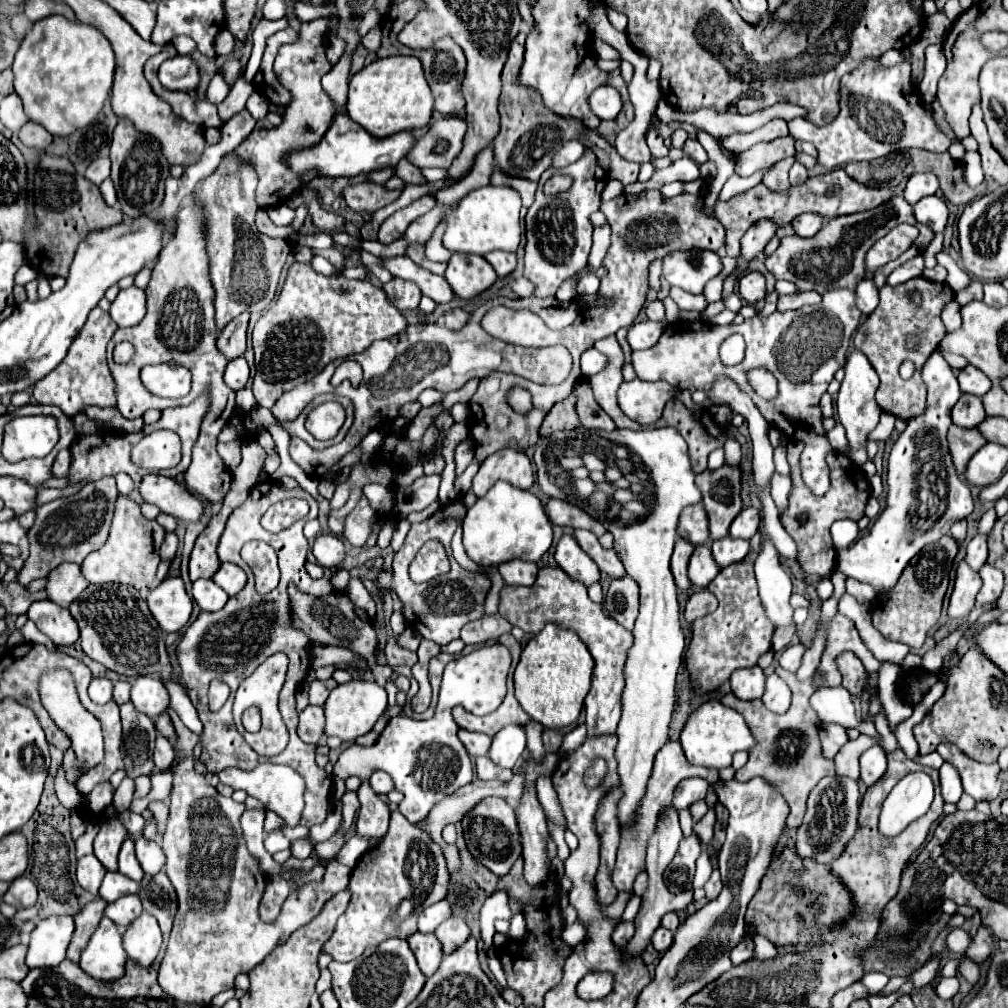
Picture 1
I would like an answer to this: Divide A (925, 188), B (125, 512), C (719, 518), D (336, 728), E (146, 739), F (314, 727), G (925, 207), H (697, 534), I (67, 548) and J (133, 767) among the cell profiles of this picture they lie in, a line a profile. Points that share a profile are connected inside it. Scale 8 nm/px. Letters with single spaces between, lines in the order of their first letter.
A
B
C
D
E J
F
G
H
I

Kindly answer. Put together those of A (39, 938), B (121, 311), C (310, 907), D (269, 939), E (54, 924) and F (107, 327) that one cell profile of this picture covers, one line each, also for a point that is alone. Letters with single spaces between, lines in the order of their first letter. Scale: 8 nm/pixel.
A E
B
C D
F

